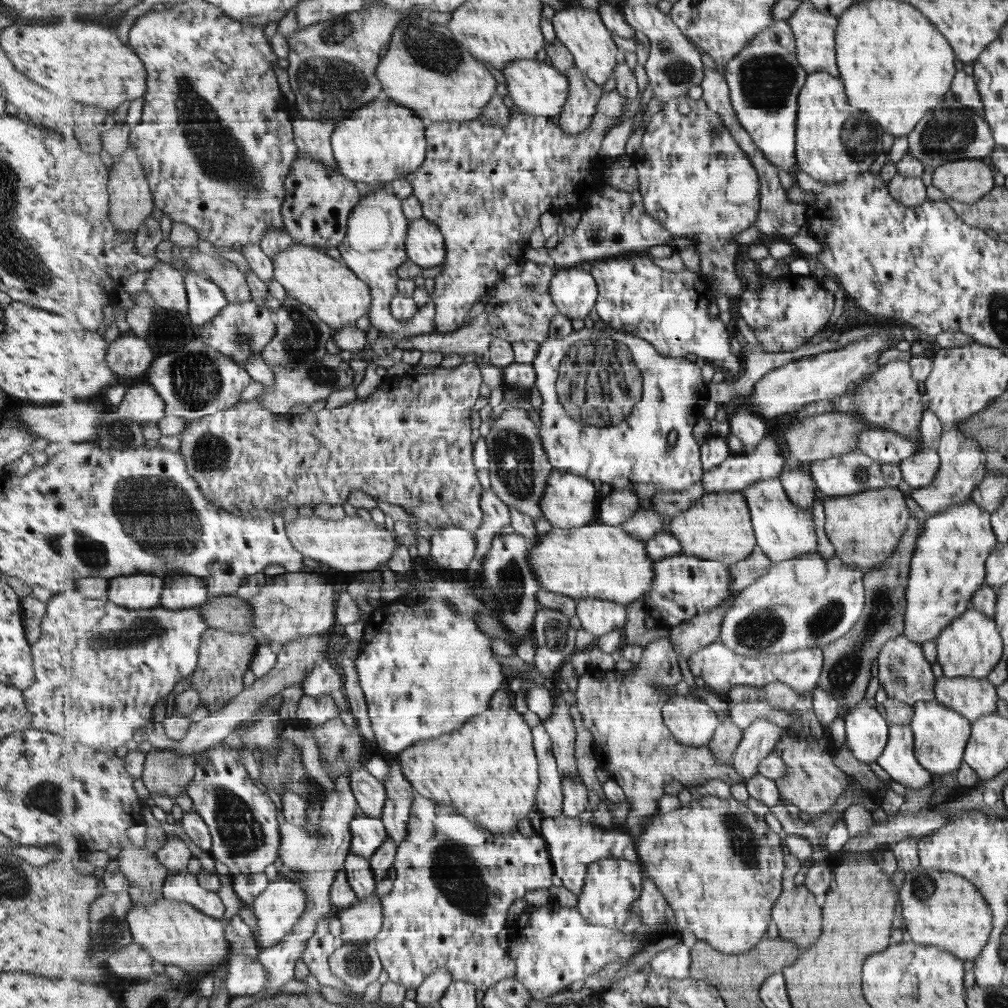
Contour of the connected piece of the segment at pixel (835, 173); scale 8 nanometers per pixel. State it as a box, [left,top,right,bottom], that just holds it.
[798,71,886,183]

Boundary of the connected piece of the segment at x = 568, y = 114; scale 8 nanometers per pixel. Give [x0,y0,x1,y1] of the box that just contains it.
[559,66,604,135]

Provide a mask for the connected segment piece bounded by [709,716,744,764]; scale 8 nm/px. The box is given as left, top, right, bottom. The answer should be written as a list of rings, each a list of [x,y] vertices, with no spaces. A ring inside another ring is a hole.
[[[731,716],[721,720],[715,732],[715,737],[709,744],[709,748],[713,750],[716,759],[721,761],[722,764],[731,761],[734,758],[735,752],[739,749],[743,734],[744,730],[733,722]]]

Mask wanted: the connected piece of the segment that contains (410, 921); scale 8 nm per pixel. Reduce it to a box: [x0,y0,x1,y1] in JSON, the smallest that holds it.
[373,793,553,992]

